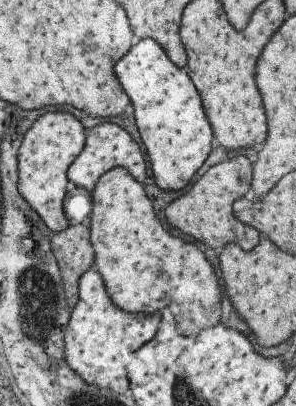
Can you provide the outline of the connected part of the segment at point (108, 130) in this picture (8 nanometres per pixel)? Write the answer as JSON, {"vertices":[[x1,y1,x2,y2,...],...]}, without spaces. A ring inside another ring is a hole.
{"vertices":[[111,123,98,124,86,133,82,150,67,168,67,179,74,186,92,192,100,176,114,167,125,168,138,184,145,182,144,158,138,144,121,126]]}

